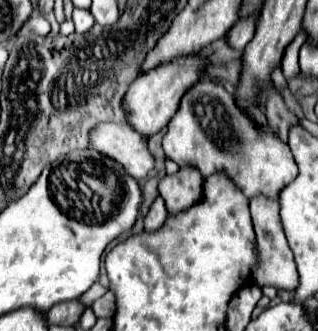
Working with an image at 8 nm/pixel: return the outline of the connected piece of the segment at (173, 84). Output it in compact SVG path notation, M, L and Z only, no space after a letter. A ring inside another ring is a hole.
M190 56L190 58L178 58L170 64L164 64L152 72L148 72L146 76L140 76L134 80L134 84L130 84L126 96L122 98L122 110L124 116L128 120L128 124L142 134L144 140L148 140L150 136L158 134L162 128L168 126L168 122L172 120L174 112L178 110L180 98L184 96L184 92L194 86L198 82L200 72L204 70L204 62L200 56Z

